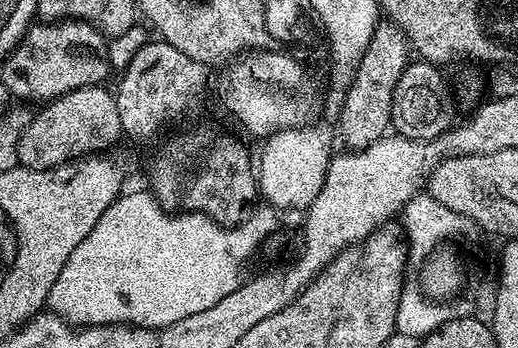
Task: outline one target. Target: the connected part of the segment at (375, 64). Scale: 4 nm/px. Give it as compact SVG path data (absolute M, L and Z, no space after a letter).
M380 22L374 30L352 84L343 93L344 102L338 119L343 147L348 150L365 148L389 135L392 128L392 103L398 78L410 63L410 41L398 25Z

